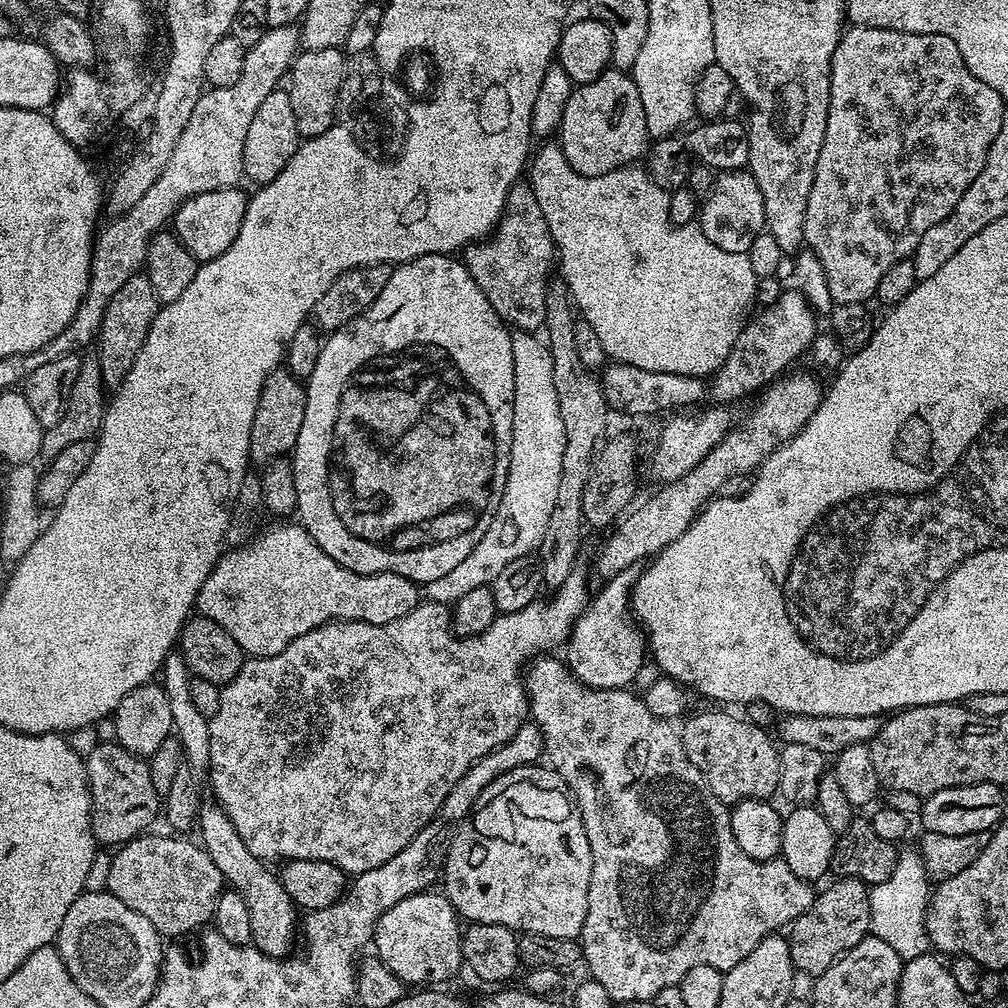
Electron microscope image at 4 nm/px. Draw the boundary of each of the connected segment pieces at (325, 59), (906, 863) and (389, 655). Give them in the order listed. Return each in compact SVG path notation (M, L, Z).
M339 47L304 50L293 60L286 77L286 91L290 106L294 106L294 122L301 137L317 136L333 127L338 112L336 95L340 92L340 79L344 76L344 60L345 53Z
M919 851L899 853L894 874L886 882L871 885L870 914L872 915L871 935L882 938L901 958L920 956L929 951L926 914L930 899L930 877L928 865Z
M580 570L572 571L566 578L566 582L562 582L562 586L555 589L551 595L552 597L549 600L537 598L533 604L526 606L526 610L497 615L493 623L476 636L461 638L453 631L453 613L450 611L449 605L422 602L410 614L385 624L367 624L357 620L330 620L328 623L318 626L298 638L294 638L294 642L290 642L290 646L286 646L286 650L282 650L278 654L245 659L244 664L238 670L238 674L234 679L229 684L221 687L218 714L214 714L209 719L210 756L208 758L206 775L208 775L209 782L212 783L212 792L216 795L213 796L215 803L224 809L224 813L228 815L230 822L234 824L234 830L238 832L238 838L242 838L242 842L246 844L246 850L250 850L250 854L254 854L258 859L265 862L273 862L272 860L280 860L279 862L287 862L289 860L321 860L322 862L330 862L343 870L345 874L359 874L366 870L374 870L374 866L382 866L386 862L390 862L390 858L394 858L394 854L398 854L398 850L405 848L418 834L418 830L422 830L422 826L426 826L426 822L430 822L435 818L437 810L442 806L442 802L446 802L446 794L450 794L450 790L454 790L454 782L458 782L458 778L462 778L462 774L466 774L466 770L470 770L470 766L474 766L474 762L478 762L483 756L490 754L510 738L514 738L517 730L529 719L528 694L524 689L524 678L522 675L526 665L535 660L537 656L543 656L556 650L552 648L558 647L559 644L561 647L567 641L568 635L572 633L572 627L576 625L576 619L583 614L584 609L590 603L588 584L584 581L584 576L580 573Z

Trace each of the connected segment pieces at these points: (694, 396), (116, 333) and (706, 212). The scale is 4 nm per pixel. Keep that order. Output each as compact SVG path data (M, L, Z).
M630 362L609 363L601 371L600 381L609 409L627 412L632 418L687 409L684 407L700 401L708 392L708 384L703 377L642 370Z
M139 272L126 280L118 293L114 294L103 315L100 334L96 339L96 357L99 369L102 370L102 379L107 389L115 390L125 380L126 374L134 364L138 350L142 348L150 326L160 309L158 298L145 273Z
M745 169L719 173L714 187L703 199L698 213L698 227L714 246L727 253L744 253L751 248L752 242L763 233L765 206L757 180Z

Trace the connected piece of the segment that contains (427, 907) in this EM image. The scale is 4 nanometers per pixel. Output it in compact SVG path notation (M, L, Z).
M429 890L394 902L394 906L378 918L372 944L379 960L406 986L440 986L464 964L461 935L461 921L447 896Z

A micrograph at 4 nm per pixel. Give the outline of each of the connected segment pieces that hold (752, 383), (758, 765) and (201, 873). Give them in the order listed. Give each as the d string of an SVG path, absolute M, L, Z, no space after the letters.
M797 290L781 291L780 297L774 303L760 311L764 312L758 313L753 320L751 317L739 329L734 350L730 350L726 362L711 379L710 396L716 399L713 401L717 405L731 405L731 400L740 400L751 392L759 393L765 386L783 377L793 367L791 364L803 352L805 355L811 349L812 342L818 335L817 313L808 304L807 298Z
M720 711L724 712L700 712L683 721L680 737L690 762L702 770L710 790L726 806L740 800L775 797L780 787L780 748L777 741L772 741L758 725L740 716L731 716L728 713L731 711Z
M141 834L115 849L116 856L113 855L110 859L107 891L111 892L114 898L118 898L118 902L126 902L130 910L138 910L138 914L148 919L150 926L154 926L154 930L158 930L161 937L184 936L195 928L203 929L203 924L207 920L209 923L215 917L218 898L226 891L224 876L218 866L214 866L210 854L206 854L199 843L191 844L188 838L181 838L176 834L152 835Z

